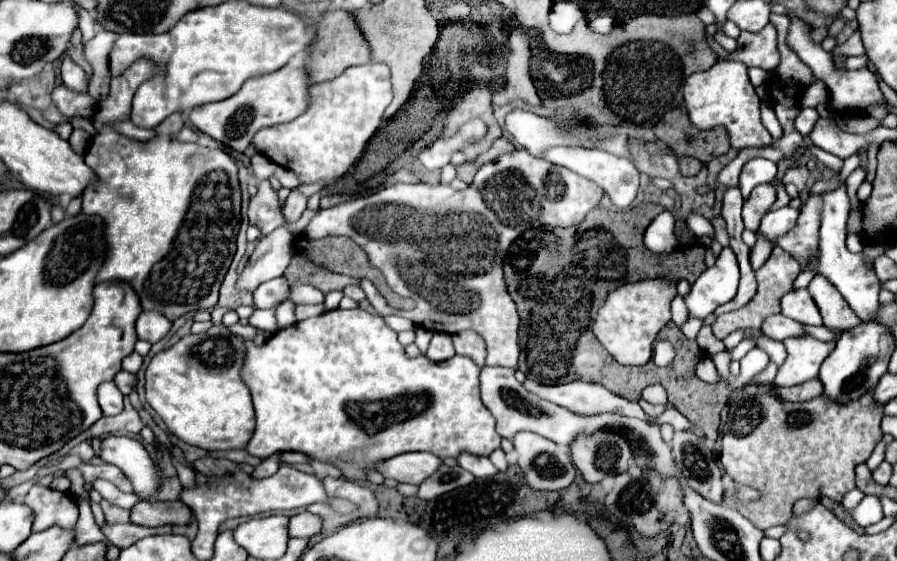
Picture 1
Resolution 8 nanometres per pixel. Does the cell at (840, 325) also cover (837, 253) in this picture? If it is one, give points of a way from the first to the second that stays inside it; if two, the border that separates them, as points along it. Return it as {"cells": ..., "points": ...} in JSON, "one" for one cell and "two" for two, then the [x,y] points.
{"cells":"two","points":[[817,272],[824,275],[837,288],[837,291],[847,301],[849,307],[853,309],[857,317],[861,318],[861,322]]}

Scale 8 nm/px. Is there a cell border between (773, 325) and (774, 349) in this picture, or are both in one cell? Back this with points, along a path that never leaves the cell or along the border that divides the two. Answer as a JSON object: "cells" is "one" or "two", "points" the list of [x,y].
{"cells":"two","points":[[764,335],[769,336],[771,339],[774,339],[775,341],[783,342]]}

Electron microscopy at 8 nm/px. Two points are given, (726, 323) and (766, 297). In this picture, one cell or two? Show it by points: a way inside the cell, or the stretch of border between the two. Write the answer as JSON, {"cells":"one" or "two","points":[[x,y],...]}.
{"cells":"one","points":[[750,319]]}

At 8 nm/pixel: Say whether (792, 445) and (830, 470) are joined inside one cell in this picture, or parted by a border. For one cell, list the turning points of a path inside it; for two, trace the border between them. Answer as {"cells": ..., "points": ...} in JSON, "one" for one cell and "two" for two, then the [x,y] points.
{"cells":"one","points":[[812,459]]}

